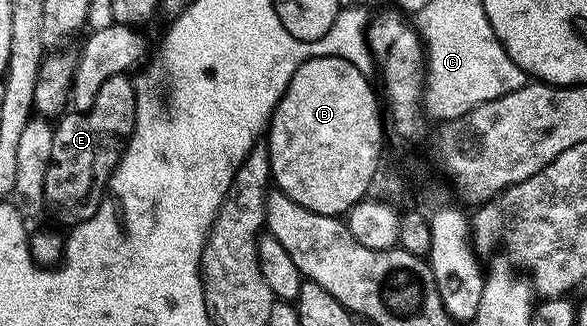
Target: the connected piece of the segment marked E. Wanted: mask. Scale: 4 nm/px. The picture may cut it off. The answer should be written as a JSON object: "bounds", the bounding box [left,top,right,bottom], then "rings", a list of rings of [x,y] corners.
{"bounds":[44,74,138,228],"rings":[[[129,74],[108,77],[100,85],[92,109],[63,114],[53,124],[52,157],[48,161],[48,177],[44,177],[44,207],[56,222],[63,223],[63,228],[80,225],[96,213],[110,174],[134,132],[138,93],[135,80],[130,78]]]}

